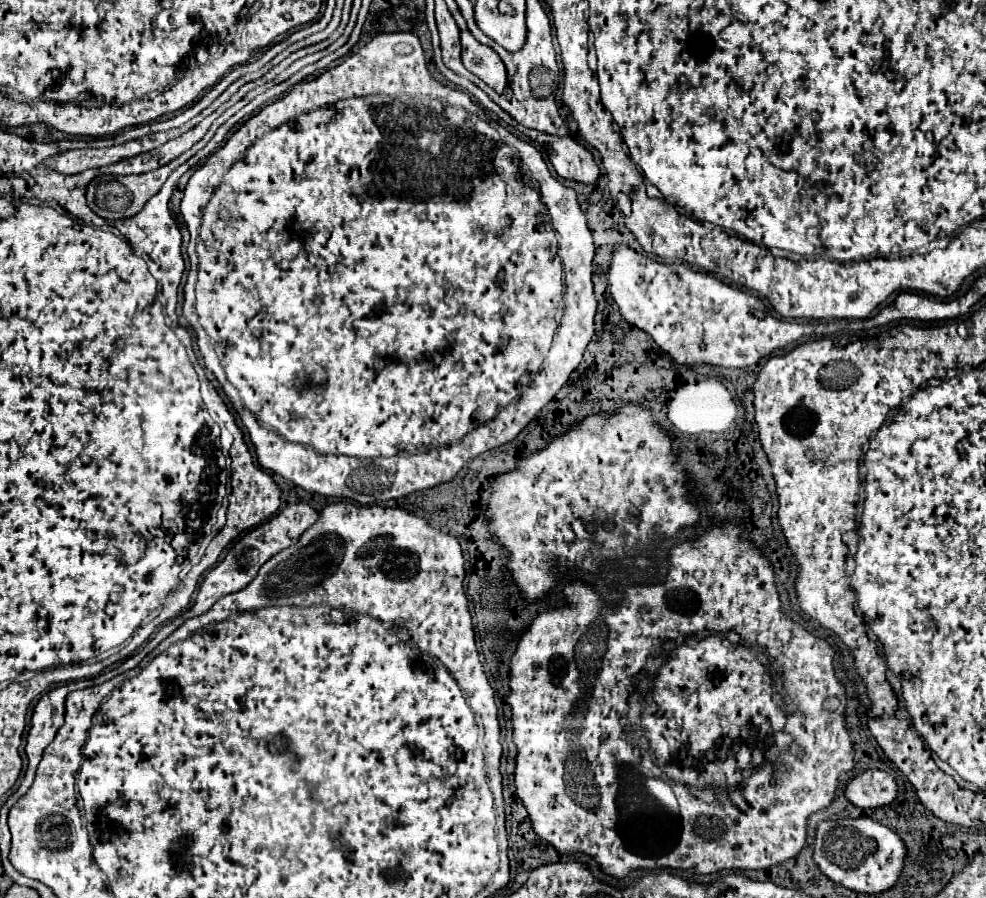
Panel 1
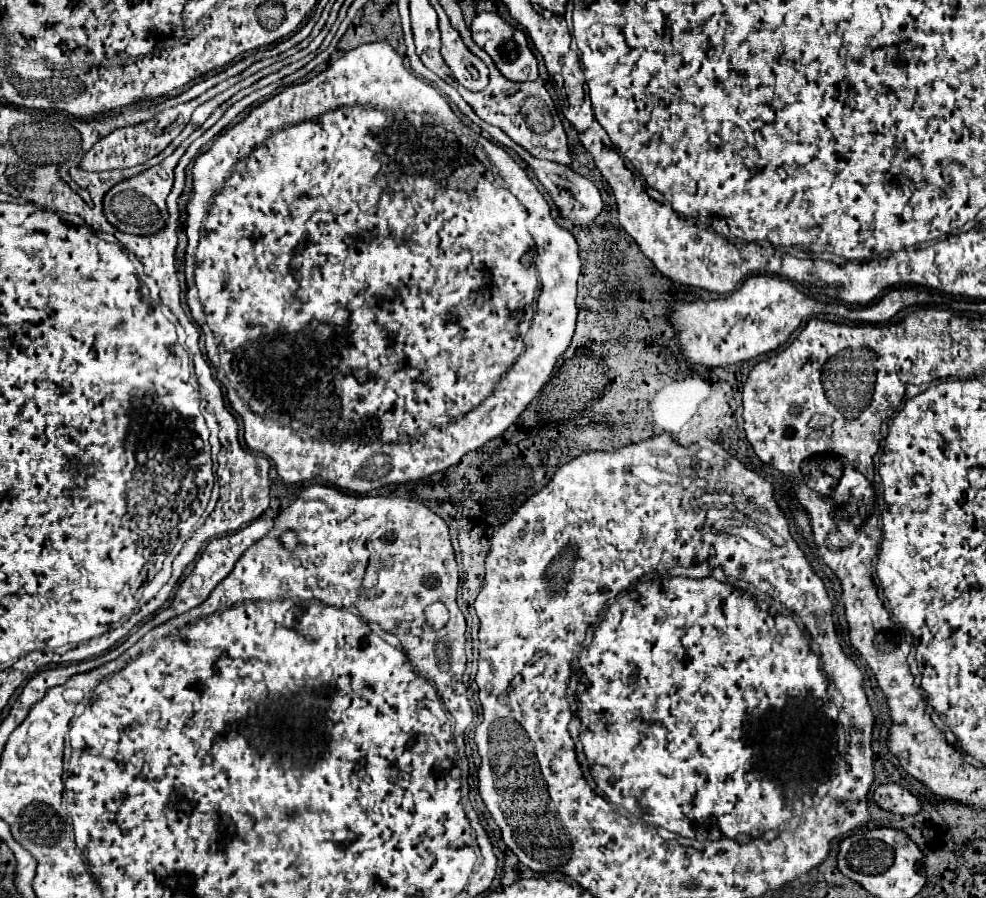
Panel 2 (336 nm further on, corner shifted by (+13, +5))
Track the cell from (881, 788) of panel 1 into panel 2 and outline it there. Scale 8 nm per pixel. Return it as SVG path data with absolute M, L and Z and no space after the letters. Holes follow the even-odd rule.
M895 783L879 785L875 789L875 801L881 809L897 815L917 815L923 809L921 801L915 795Z

